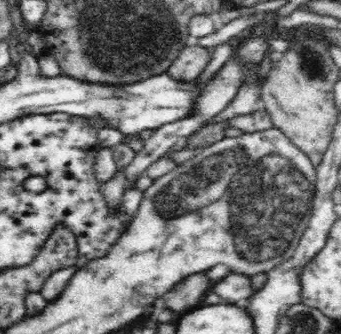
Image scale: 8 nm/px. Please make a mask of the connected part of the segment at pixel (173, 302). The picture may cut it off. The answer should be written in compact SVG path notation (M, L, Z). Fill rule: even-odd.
M195 274L183 282L177 284L171 292L163 296L166 308L173 312L185 312L191 306L195 306L207 292L209 278L207 274Z

